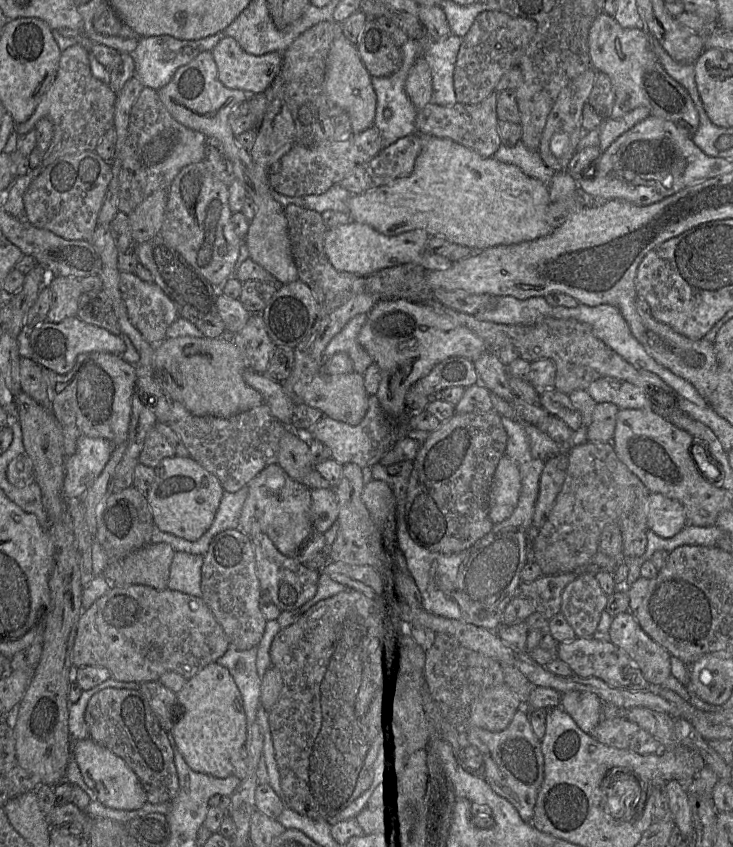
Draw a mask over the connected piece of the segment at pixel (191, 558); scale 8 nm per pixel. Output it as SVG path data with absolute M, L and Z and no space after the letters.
M175 552L167 588L190 596L201 597L201 569L203 555Z

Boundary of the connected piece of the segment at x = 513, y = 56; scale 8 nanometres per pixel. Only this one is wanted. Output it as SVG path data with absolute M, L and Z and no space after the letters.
M501 11L480 13L469 32L462 38L454 70L454 90L457 103L476 105L489 97L501 77L516 67L537 32L536 21L512 17Z

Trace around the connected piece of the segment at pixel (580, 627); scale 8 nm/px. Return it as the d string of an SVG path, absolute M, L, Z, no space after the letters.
M582 573L564 588L561 612L578 638L588 638L594 635L607 602L595 574Z

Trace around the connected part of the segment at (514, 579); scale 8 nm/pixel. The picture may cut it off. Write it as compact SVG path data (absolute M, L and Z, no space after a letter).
M502 416L501 422L507 433L506 454L516 462L520 472L521 491L518 503L509 518L494 524L488 534L459 553L447 555L429 551L418 545L411 538L405 520L409 477L403 475L402 471L399 475L390 475L386 467L379 462L366 467L370 469L372 479L385 482L394 494L397 548L403 552L409 573L420 590L423 609L438 616L461 620L495 632L503 621L505 608L522 583L521 573L524 566L533 560L530 529L533 526L540 476L545 466L544 460L532 456L526 428L521 424L523 422L505 416Z

